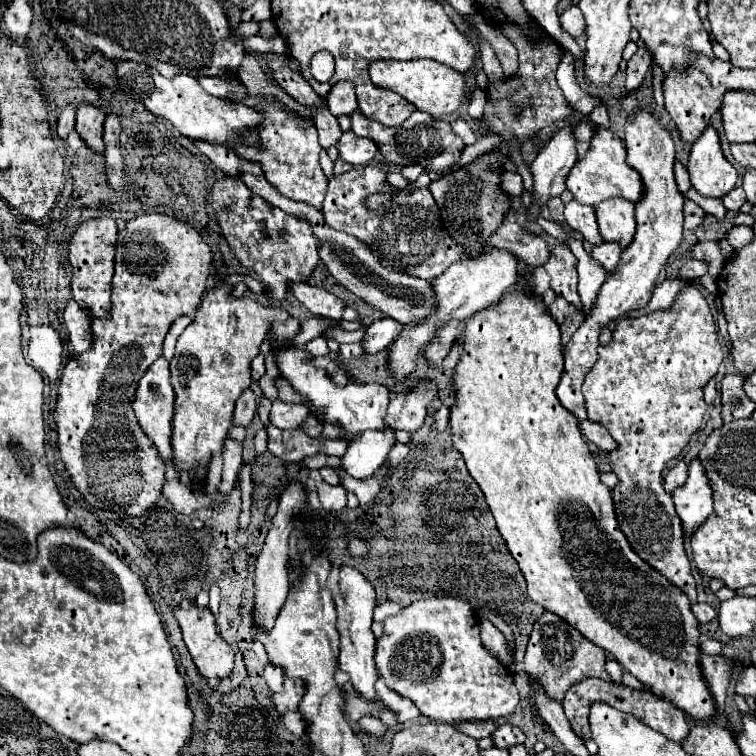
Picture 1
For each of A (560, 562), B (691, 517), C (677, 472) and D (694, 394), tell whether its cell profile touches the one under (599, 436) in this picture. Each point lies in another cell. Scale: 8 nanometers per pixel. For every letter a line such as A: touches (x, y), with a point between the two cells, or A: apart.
A: touches (581, 432)
B: apart
C: apart
D: touches (606, 430)

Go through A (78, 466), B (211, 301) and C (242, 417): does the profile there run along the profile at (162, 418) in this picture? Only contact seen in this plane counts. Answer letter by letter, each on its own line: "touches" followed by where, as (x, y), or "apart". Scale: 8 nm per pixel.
A: touches (136, 417)
B: touches (173, 411)
C: apart

